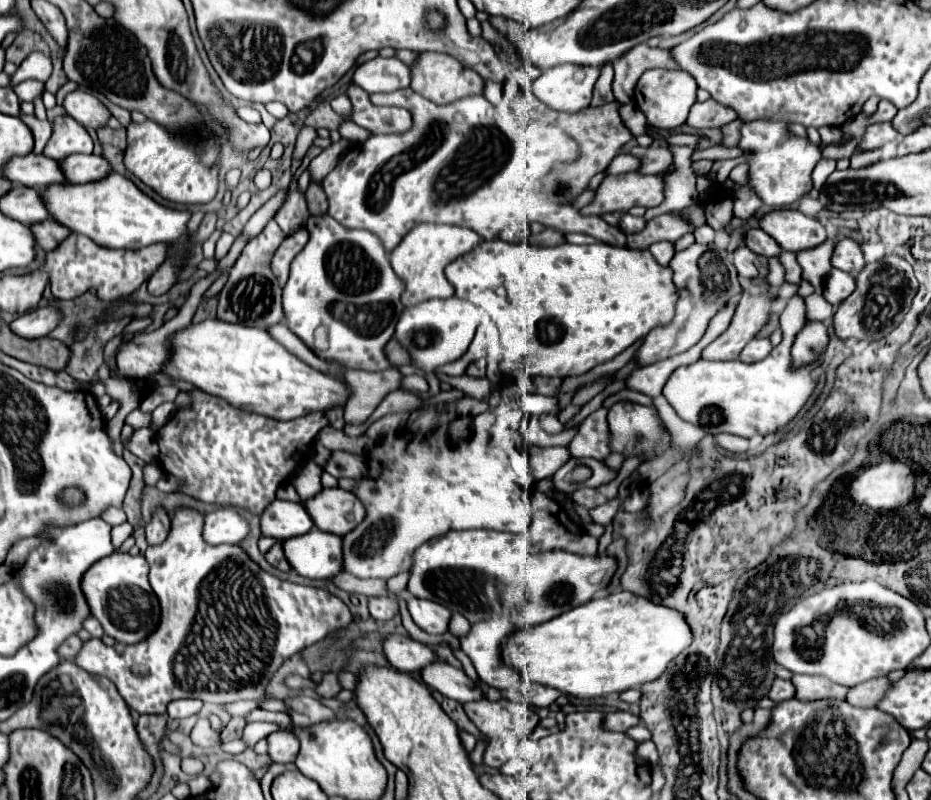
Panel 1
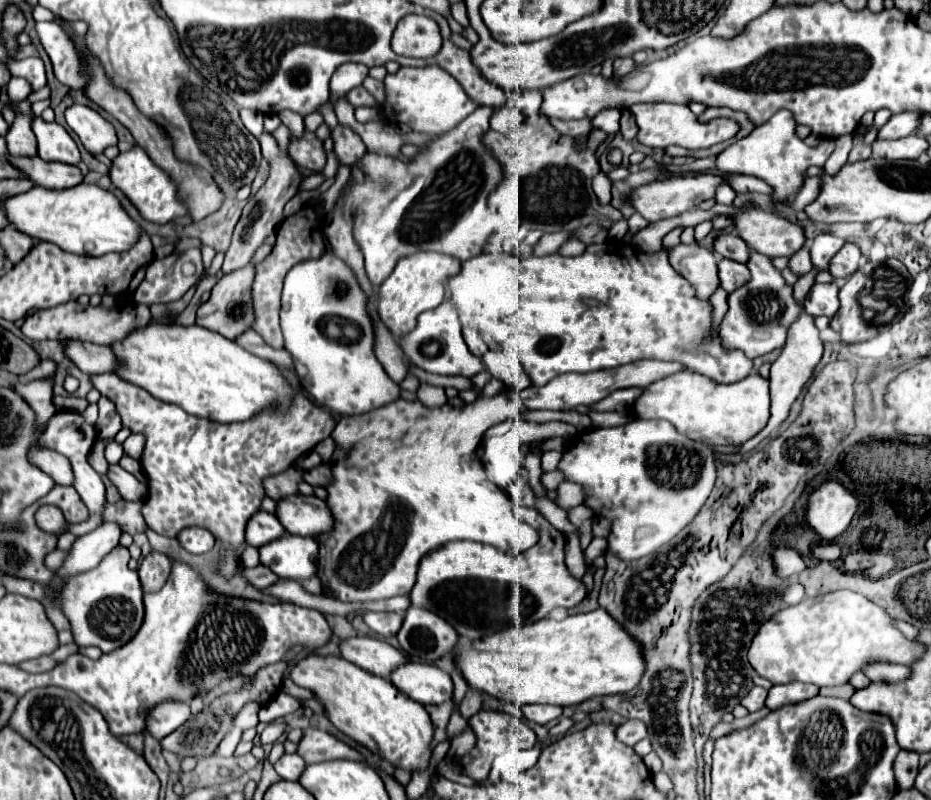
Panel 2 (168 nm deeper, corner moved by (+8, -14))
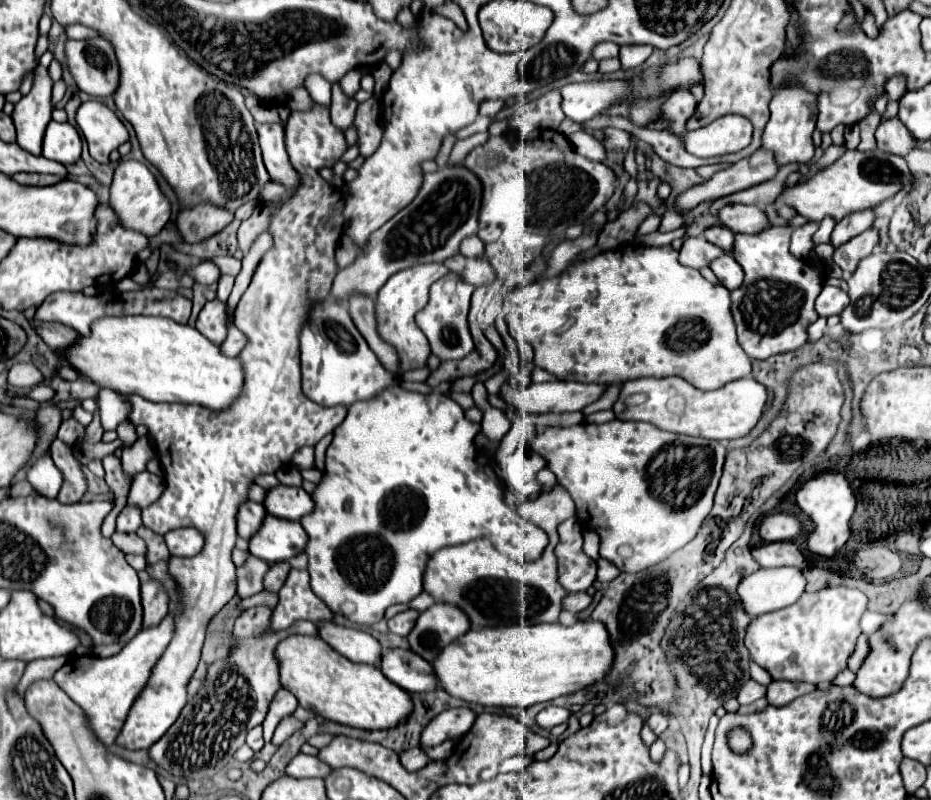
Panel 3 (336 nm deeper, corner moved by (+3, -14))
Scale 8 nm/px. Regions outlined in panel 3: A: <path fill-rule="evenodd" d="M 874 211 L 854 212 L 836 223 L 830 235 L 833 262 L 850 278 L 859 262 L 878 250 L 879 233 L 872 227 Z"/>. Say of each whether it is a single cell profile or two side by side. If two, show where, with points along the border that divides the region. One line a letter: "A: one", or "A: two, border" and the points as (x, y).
A: two, border (871, 227), (854, 235), (839, 247), (833, 248)

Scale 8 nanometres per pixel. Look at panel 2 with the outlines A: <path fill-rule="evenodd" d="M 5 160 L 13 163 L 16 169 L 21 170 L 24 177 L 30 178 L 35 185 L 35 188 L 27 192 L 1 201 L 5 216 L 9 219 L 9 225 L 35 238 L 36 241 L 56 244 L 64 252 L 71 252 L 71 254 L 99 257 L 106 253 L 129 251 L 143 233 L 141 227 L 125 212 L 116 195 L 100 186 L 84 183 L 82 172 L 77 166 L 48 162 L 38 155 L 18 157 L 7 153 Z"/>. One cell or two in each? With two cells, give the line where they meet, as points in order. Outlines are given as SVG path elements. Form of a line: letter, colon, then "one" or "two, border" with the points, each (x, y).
A: two, border (82, 182), (76, 183), (71, 187), (63, 187), (60, 190), (35, 185)

